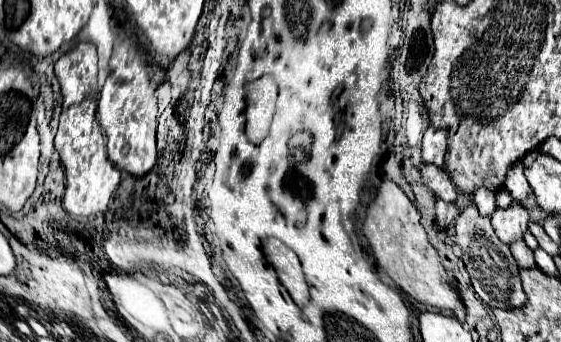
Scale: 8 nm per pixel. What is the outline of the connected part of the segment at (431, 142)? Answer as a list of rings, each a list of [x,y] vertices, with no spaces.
[[[428,127],[422,137],[422,159],[424,163],[432,163],[436,167],[444,165],[446,155],[446,131]]]

